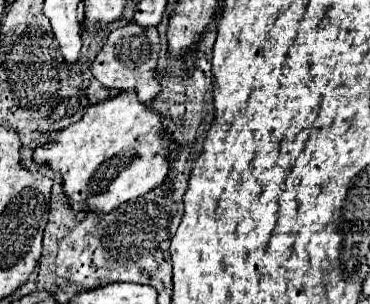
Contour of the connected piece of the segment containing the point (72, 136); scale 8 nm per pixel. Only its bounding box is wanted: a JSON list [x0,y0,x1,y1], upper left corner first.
[33,91,179,213]

